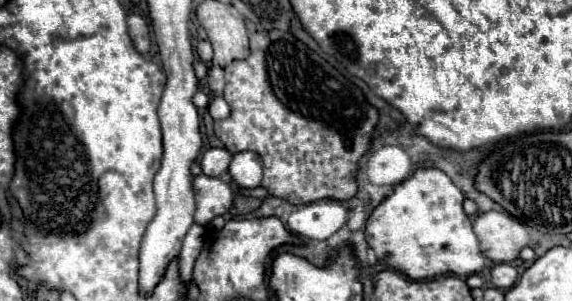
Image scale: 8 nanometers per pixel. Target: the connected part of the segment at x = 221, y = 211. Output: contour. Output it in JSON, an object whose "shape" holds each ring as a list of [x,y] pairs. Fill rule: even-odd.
{"shape":[[[199,175],[193,181],[193,189],[197,201],[195,223],[201,227],[207,227],[213,221],[213,217],[225,215],[233,205],[233,189],[219,177]]]}

